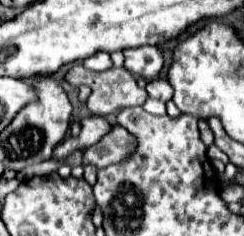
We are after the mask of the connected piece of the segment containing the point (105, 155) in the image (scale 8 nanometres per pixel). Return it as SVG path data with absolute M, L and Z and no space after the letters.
M113 124L111 130L95 146L83 152L83 164L91 164L97 170L101 170L109 164L123 160L127 154L133 152L133 148L133 136L119 124Z

